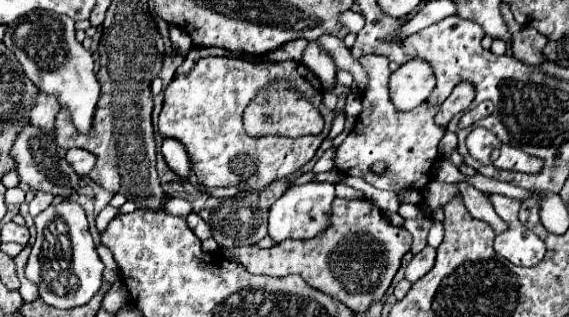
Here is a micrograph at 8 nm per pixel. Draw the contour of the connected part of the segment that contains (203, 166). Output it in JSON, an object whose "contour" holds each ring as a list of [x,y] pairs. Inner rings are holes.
{"contour":[[[208,56],[198,60],[192,72],[174,78],[168,84],[164,92],[164,108],[158,120],[158,132],[164,138],[178,138],[186,146],[200,184],[238,186],[244,192],[260,192],[272,182],[288,178],[310,162],[310,158],[330,132],[332,116],[334,112],[322,104],[322,84],[304,64],[252,62],[244,58]],[[271,82],[286,82],[320,110],[326,124],[318,136],[250,138],[244,132],[242,112],[254,100],[254,96]]]}

